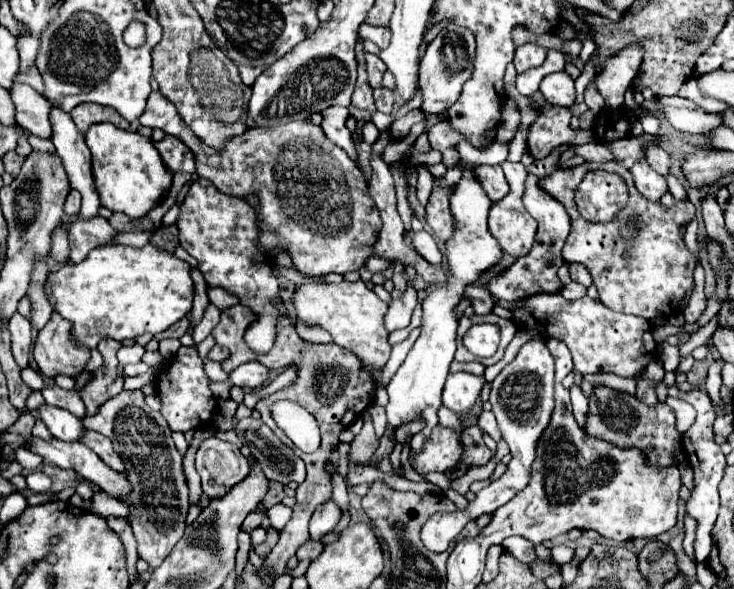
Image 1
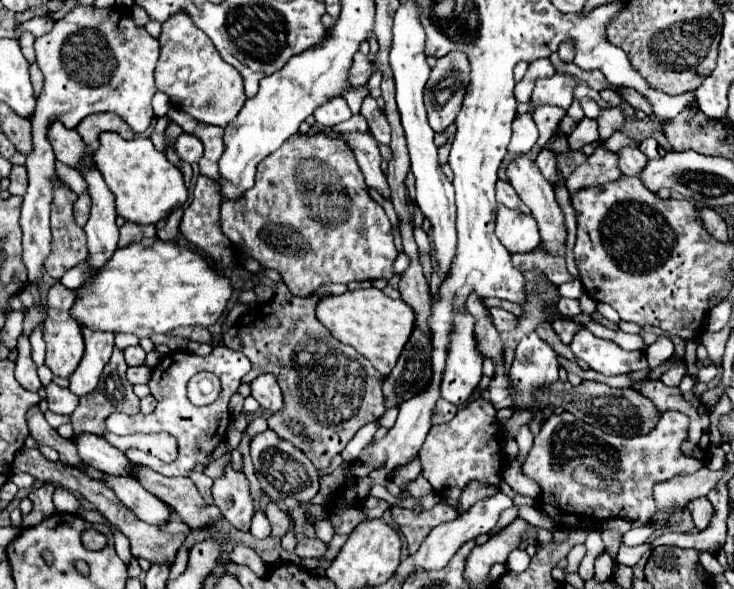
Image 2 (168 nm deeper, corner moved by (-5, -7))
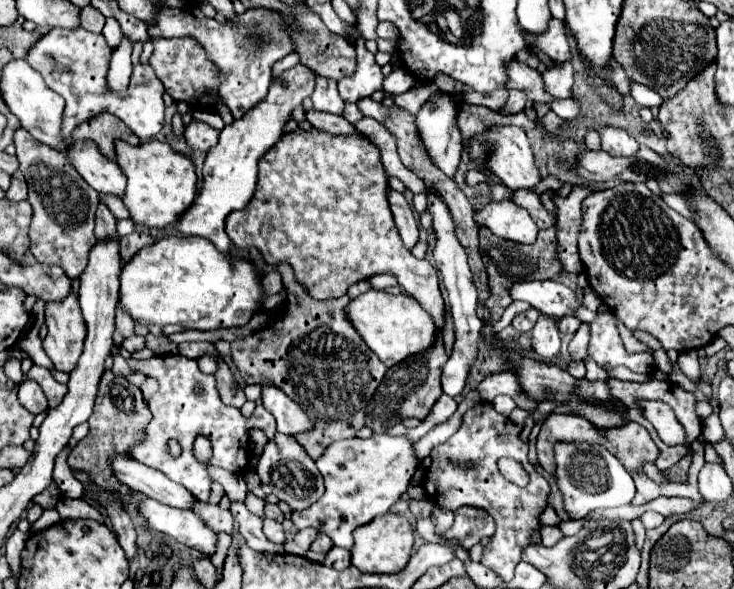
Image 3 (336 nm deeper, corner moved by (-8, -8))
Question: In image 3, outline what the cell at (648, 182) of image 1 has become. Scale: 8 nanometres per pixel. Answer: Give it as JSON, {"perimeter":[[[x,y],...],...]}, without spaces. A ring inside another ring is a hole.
{"perimeter":[[[604,126],[600,132],[600,142],[602,142],[602,150],[610,152],[610,154],[618,154],[618,156],[630,156],[638,152],[638,142],[628,136],[626,130],[622,128],[614,128],[614,126]]]}

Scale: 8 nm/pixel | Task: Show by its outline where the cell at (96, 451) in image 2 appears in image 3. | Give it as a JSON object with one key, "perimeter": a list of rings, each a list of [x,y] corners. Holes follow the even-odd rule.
{"perimeter":[[[112,458],[114,474],[120,482],[126,486],[132,486],[132,490],[142,492],[166,506],[180,508],[180,510],[192,510],[196,498],[182,486],[166,478],[162,472],[148,468],[136,460],[130,458]]]}

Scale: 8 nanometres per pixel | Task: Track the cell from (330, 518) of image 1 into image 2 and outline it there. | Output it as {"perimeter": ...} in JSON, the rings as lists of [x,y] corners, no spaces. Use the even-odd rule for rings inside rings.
{"perimeter":[[[321,519],[321,521],[315,521],[315,533],[317,533],[317,537],[321,541],[329,543],[333,539],[333,535],[335,535],[335,529],[333,529],[329,519]]]}

